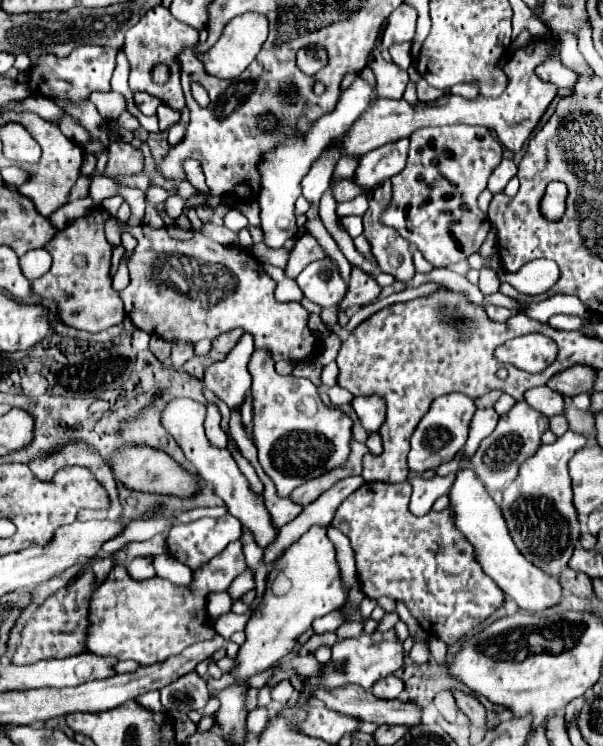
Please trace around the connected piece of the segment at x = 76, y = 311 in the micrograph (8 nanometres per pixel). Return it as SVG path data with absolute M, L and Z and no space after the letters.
M101 206L91 210L91 214L77 218L67 228L59 230L55 238L45 246L53 256L53 266L47 274L33 282L33 292L55 300L61 320L67 326L101 332L109 326L121 324L125 318L123 302L111 286L111 244L103 234L103 224L109 218L109 212Z

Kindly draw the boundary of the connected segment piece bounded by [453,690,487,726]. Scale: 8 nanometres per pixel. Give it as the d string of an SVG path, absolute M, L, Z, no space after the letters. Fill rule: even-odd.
M455 690L453 696L455 696L455 700L457 700L457 706L469 716L469 722L471 722L471 724L477 724L477 726L479 726L481 720L483 720L483 724L485 724L485 720L487 720L485 708L483 708L483 704L481 704L473 694Z

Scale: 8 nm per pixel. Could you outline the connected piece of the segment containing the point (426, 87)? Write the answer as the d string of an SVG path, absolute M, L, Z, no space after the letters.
M422 78L420 82L418 82L416 91L418 100L424 102L430 102L431 100L436 100L437 98L443 96L443 94L447 93L444 90L431 87L424 78Z

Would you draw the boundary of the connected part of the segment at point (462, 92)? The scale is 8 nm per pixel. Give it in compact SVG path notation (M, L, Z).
M461 82L461 84L455 84L451 88L453 94L459 94L463 98L475 98L475 94L479 94L479 84L477 82Z

